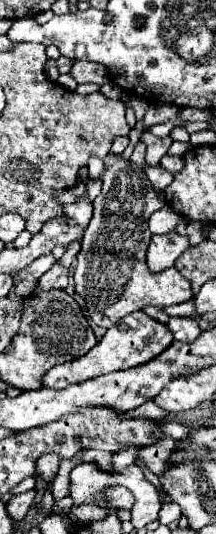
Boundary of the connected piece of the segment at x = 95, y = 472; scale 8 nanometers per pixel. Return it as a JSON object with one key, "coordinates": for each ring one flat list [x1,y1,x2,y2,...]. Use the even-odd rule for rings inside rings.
{"coordinates":[[93,463,77,465,71,471,71,497,75,505,95,503,95,493,111,485,115,485,113,473,103,473,99,467,93,467]]}

